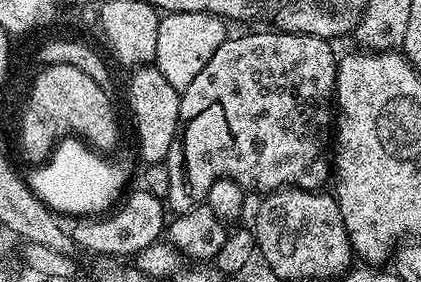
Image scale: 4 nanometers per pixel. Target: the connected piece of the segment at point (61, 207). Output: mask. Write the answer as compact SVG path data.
M66 137L57 144L48 161L42 161L40 165L28 170L29 186L33 188L35 196L48 209L52 209L54 214L74 213L77 219L104 214L118 204L119 198L126 192L125 184L129 181L128 171L119 162L108 161L105 157L108 156L102 155L84 141Z

